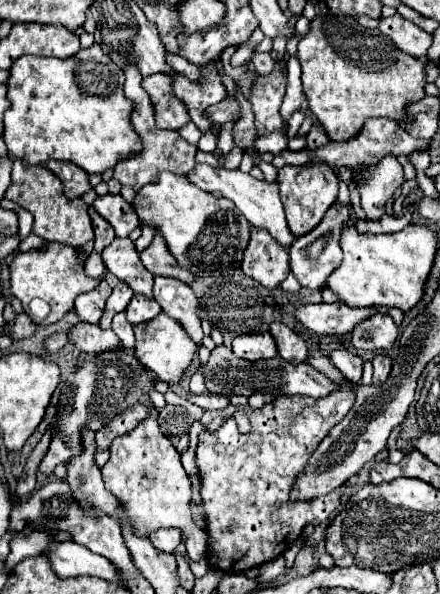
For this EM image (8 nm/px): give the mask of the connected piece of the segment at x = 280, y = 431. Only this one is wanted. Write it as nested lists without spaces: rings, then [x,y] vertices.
[[[344,382],[336,386],[334,394],[324,398],[278,398],[274,402],[274,406],[280,410],[278,420],[272,420],[272,402],[258,410],[246,406],[244,412],[252,426],[248,434],[238,432],[238,424],[234,420],[234,412],[242,410],[238,406],[230,404],[220,412],[206,412],[200,418],[204,426],[216,416],[224,418],[224,424],[216,432],[204,430],[200,434],[200,444],[196,450],[196,462],[202,478],[200,494],[206,506],[208,552],[216,560],[216,564],[210,562],[212,568],[232,574],[262,566],[288,550],[302,534],[306,524],[320,524],[332,516],[346,490],[344,484],[322,498],[314,498],[314,502],[290,502],[288,496],[290,486],[294,486],[294,478],[302,472],[302,466],[306,466],[310,454],[326,438],[330,428],[348,414],[350,406],[354,406],[354,398],[354,384]]]

